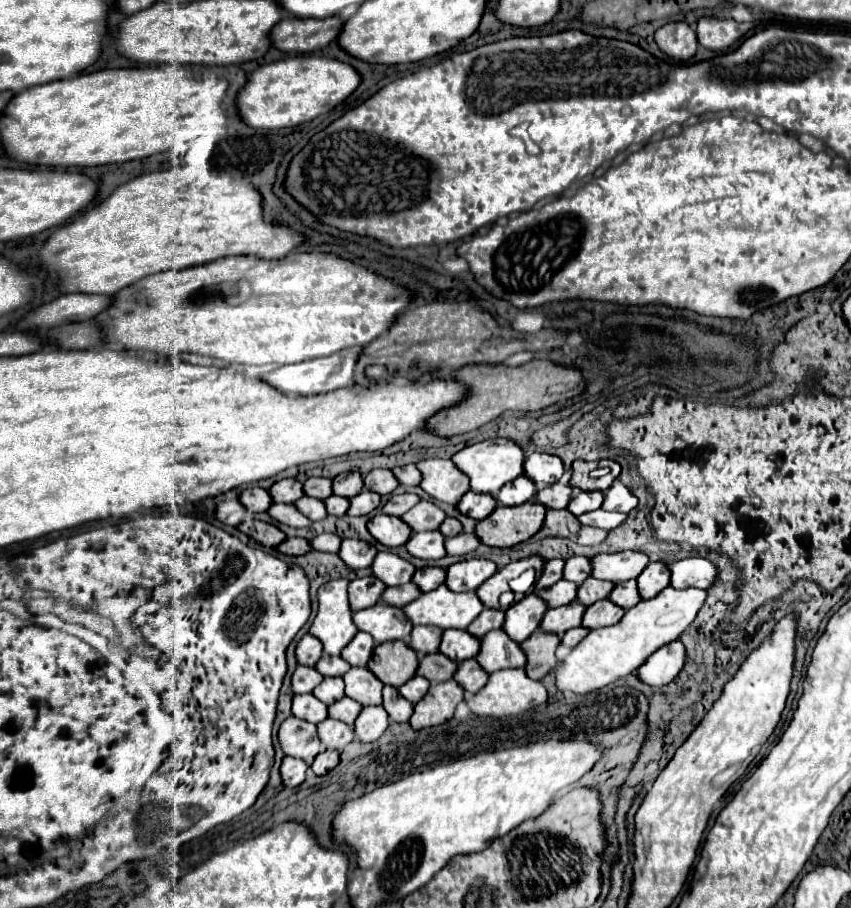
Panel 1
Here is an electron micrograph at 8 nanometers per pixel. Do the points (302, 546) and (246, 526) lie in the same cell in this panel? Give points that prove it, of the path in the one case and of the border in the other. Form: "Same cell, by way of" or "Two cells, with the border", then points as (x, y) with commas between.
Two cells, with the border (276, 548), (278, 547), (278, 545), (280, 545), (280, 543), (282, 543), (282, 541), (285, 541), (287, 538)

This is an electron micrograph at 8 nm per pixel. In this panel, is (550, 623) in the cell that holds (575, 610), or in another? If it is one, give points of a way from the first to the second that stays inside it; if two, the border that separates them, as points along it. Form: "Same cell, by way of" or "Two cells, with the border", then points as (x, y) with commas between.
Same cell, by way of (561, 622)

